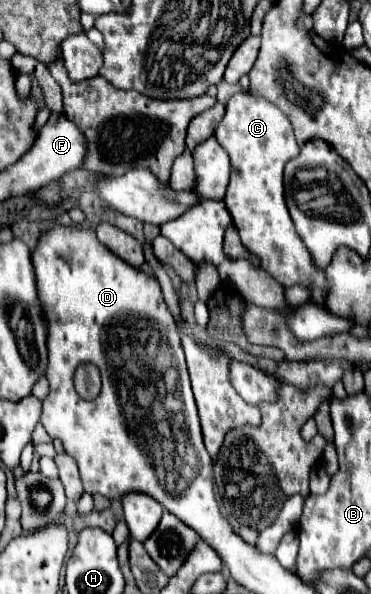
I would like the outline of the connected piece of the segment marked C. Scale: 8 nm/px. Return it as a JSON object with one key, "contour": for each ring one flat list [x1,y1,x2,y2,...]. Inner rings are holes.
{"contour":[[239,92,227,102,227,112,215,130,215,138,231,158,231,182,223,202,239,230,241,242,261,258,261,268,279,284,313,286,313,302,323,302,327,290,325,274,315,268,309,250,295,234,283,196,283,166,299,154,289,118,265,98]]}

